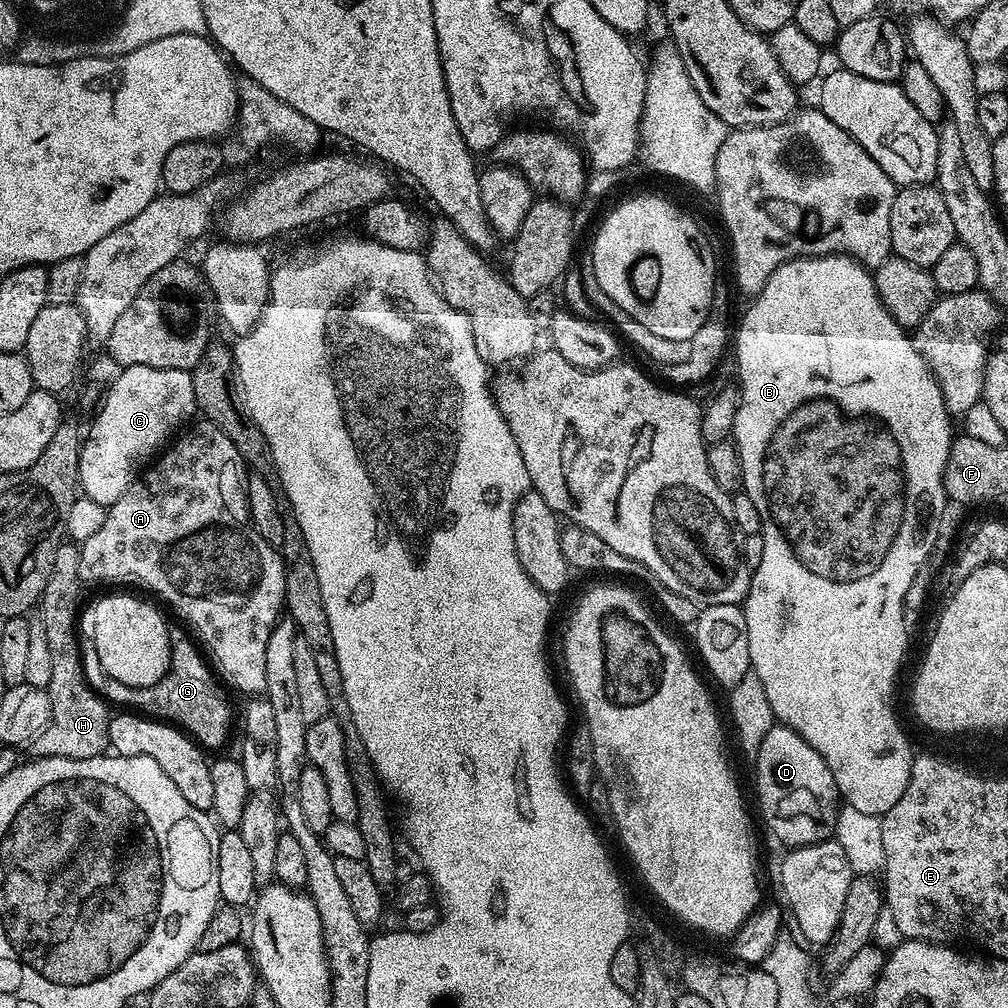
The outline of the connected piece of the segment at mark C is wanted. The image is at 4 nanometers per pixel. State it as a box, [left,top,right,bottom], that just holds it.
[79,366,198,506]

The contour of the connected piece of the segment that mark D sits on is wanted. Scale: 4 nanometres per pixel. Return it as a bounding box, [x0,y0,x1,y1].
[754,723,842,849]

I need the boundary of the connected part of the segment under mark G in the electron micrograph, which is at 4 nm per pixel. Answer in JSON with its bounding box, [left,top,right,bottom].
[80,627,232,750]

